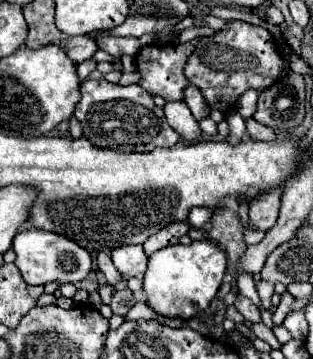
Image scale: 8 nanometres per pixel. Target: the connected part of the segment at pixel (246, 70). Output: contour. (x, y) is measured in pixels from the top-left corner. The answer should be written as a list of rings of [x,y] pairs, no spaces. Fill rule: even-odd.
[[[230,20],[226,22],[224,30],[216,30],[214,36],[200,38],[186,60],[184,74],[188,82],[200,88],[212,108],[226,112],[248,88],[256,88],[260,92],[268,88],[268,84],[274,84],[282,76],[284,68],[286,64],[282,62],[274,38],[266,28],[240,20]]]

